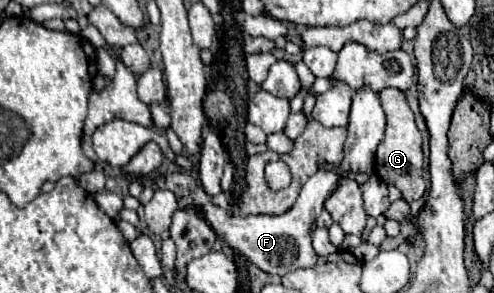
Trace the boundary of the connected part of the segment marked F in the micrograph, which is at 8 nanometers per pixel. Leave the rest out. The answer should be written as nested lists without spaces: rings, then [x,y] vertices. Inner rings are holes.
[[[177,169],[165,175],[131,175],[131,173],[123,173],[127,181],[137,181],[143,187],[151,187],[151,189],[169,189],[175,193],[179,207],[187,209],[187,207],[195,207],[203,219],[211,225],[211,229],[215,231],[215,235],[219,239],[223,239],[225,243],[231,245],[231,249],[239,255],[245,255],[251,263],[255,263],[259,269],[263,269],[265,273],[271,275],[285,275],[289,271],[301,269],[301,267],[311,267],[317,261],[317,253],[311,247],[311,233],[315,229],[315,219],[319,217],[319,213],[323,211],[323,201],[329,197],[329,191],[333,191],[333,187],[337,187],[337,179],[341,175],[333,173],[333,171],[317,171],[301,189],[297,203],[293,205],[291,211],[283,213],[283,215],[229,215],[225,213],[225,209],[217,207],[211,197],[203,191],[201,183],[197,181],[197,177],[193,177],[189,171],[185,169]]]

